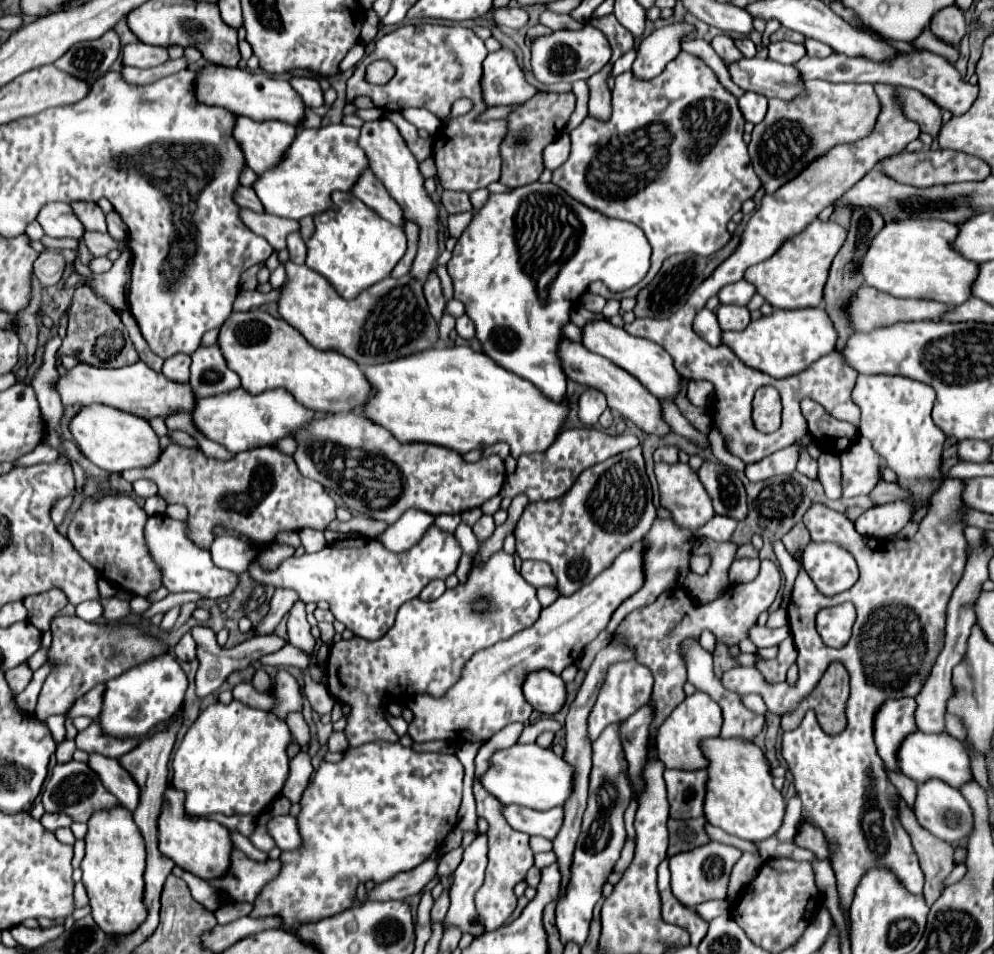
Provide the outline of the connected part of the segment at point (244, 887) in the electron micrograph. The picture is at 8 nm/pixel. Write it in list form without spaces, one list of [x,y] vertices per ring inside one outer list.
[[[233,849],[229,875],[223,879],[211,881],[211,885],[217,891],[227,893],[235,901],[253,903],[259,897],[259,891],[263,891],[263,887],[271,883],[271,879],[275,879],[275,875],[279,873],[279,867],[281,867],[279,859],[259,863],[249,859],[243,851]]]

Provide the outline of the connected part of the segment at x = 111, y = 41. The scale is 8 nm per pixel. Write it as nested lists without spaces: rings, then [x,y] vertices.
[[[107,31],[103,37],[95,41],[75,43],[53,65],[91,85],[95,79],[103,77],[109,71],[113,61],[119,57],[119,51],[121,51],[121,43],[117,33]]]

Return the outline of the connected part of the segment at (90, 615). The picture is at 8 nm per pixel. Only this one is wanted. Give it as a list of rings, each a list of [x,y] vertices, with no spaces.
[[[97,599],[85,601],[79,609],[81,609],[81,611],[77,611],[77,617],[85,619],[85,621],[99,621],[101,615],[103,615],[103,605],[101,605]]]

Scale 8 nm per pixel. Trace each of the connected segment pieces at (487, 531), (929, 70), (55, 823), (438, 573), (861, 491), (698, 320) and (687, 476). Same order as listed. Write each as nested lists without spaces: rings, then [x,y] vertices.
[[[483,515],[475,525],[473,525],[473,533],[477,537],[479,543],[483,543],[485,539],[489,539],[489,535],[495,531],[495,523],[493,523],[493,515]]]
[[[915,51],[915,53],[903,53],[901,57],[897,57],[891,63],[873,63],[869,59],[861,59],[861,57],[845,57],[839,53],[833,53],[825,59],[817,59],[817,57],[803,57],[799,63],[795,63],[795,67],[801,71],[803,79],[823,79],[829,83],[885,83],[885,85],[903,85],[903,87],[911,87],[921,91],[925,97],[933,99],[933,103],[937,103],[941,109],[951,111],[953,115],[963,115],[969,111],[969,107],[973,105],[973,101],[977,99],[977,87],[963,81],[959,71],[947,61],[943,59],[943,55],[935,55],[931,51]]]
[[[45,813],[45,815],[41,817],[41,825],[43,825],[45,829],[49,829],[49,831],[55,831],[55,829],[59,829],[59,827],[69,827],[71,823],[73,823],[71,817],[65,815],[65,813]]]
[[[429,527],[429,531],[425,533],[425,537],[421,539],[421,543],[417,543],[413,549],[405,551],[405,553],[391,553],[387,551],[379,541],[375,539],[367,539],[367,537],[347,537],[341,539],[337,543],[327,545],[325,549],[317,551],[317,553],[305,553],[301,557],[287,557],[277,569],[267,571],[261,567],[261,563],[257,561],[257,557],[253,557],[249,561],[247,573],[251,575],[251,579],[255,579],[257,583],[265,585],[265,587],[287,587],[293,589],[301,601],[305,603],[317,603],[317,599],[325,599],[329,603],[331,613],[335,615],[337,621],[341,621],[347,629],[351,629],[357,637],[363,639],[379,639],[385,631],[389,631],[389,627],[395,623],[395,615],[399,611],[399,607],[417,597],[421,593],[421,589],[431,581],[431,579],[445,579],[447,575],[451,575],[457,569],[457,563],[461,559],[461,547],[455,541],[453,535],[437,529],[437,527]]]
[[[857,439],[841,453],[841,497],[867,495],[879,481],[879,455],[873,451],[869,439]]]
[[[701,309],[693,321],[693,329],[699,337],[703,337],[709,345],[717,347],[721,345],[721,327],[715,319],[715,313],[713,311],[707,311],[707,309]]]
[[[657,463],[655,465],[655,477],[657,477],[657,483],[659,483],[661,507],[667,507],[671,511],[677,527],[683,527],[683,529],[689,529],[689,531],[699,531],[703,525],[707,525],[715,517],[715,511],[711,507],[711,497],[707,495],[699,477],[689,469],[689,465]]]

